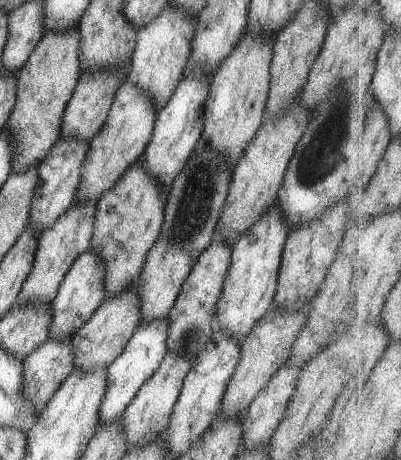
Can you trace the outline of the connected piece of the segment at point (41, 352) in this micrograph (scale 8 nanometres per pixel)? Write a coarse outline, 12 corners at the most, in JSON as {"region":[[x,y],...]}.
{"region":[[45,338],[22,361],[37,413],[73,371],[67,340]]}

